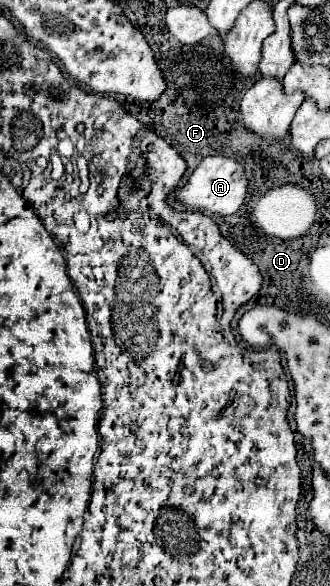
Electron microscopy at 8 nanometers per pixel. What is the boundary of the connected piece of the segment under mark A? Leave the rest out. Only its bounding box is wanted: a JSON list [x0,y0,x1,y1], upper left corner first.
[178,156,248,216]

